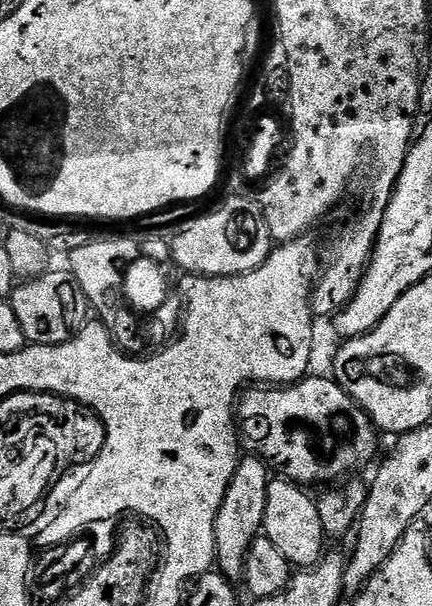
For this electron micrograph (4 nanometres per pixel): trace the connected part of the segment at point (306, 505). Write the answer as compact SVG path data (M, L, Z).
M275 477L268 484L268 500L264 508L264 537L276 544L277 550L289 560L291 567L309 568L324 557L324 535L317 501L305 494L303 487L289 478Z

